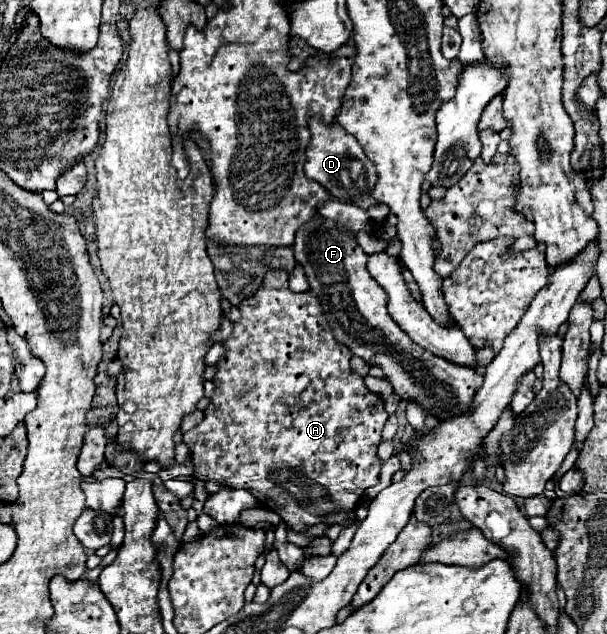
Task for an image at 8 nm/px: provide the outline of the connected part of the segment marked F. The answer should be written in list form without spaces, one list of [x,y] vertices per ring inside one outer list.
[[[311,220],[299,228],[293,244],[295,260],[303,266],[307,282],[311,286],[311,292],[319,296],[321,310],[327,316],[327,322],[331,326],[333,336],[337,342],[343,342],[353,354],[361,356],[365,362],[379,366],[385,372],[385,380],[393,386],[393,392],[403,400],[403,402],[413,402],[421,406],[425,412],[437,416],[439,420],[451,418],[457,410],[469,410],[471,402],[475,398],[475,392],[479,390],[479,384],[483,384],[483,376],[471,368],[471,366],[461,366],[453,364],[445,358],[439,358],[431,354],[429,350],[423,350],[419,344],[415,344],[389,316],[387,312],[387,294],[375,280],[371,280],[365,264],[367,264],[367,254],[363,248],[355,242],[353,234],[339,234],[335,228],[333,220]]]

